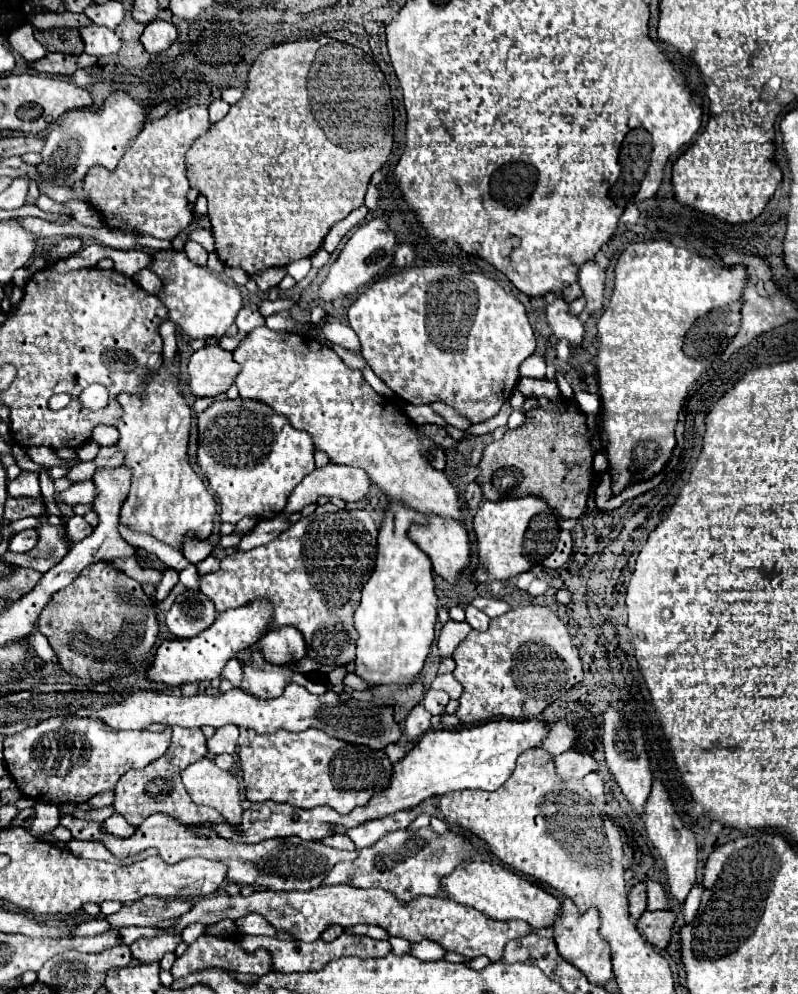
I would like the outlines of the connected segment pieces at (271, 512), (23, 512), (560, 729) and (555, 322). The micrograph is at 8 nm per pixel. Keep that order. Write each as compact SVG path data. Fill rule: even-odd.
M215 400L197 416L197 430L197 464L211 492L219 498L221 522L235 524L245 516L255 520L275 518L285 508L291 490L315 470L315 448L309 434L295 430L261 402Z
M41 496L33 502L29 502L29 498L19 498L19 500L7 498L3 520L15 522L15 520L21 520L21 518L27 518L27 516L39 516L41 512L45 512L45 504L43 504Z
M557 722L549 728L545 740L539 744L539 748L547 750L549 754L561 754L569 750L575 744L575 728L569 722Z
M555 298L551 306L547 306L547 324L551 328L551 336L561 342L567 340L571 346L581 344L583 340L583 324L577 316L569 314L567 302L563 298Z

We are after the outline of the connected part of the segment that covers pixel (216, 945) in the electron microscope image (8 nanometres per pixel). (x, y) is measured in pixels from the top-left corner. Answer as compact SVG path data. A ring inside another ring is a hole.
M199 936L193 944L187 946L185 954L175 960L171 974L173 978L183 978L205 968L225 968L233 972L263 976L269 972L269 962L271 958L265 954L265 950L245 954L233 938Z

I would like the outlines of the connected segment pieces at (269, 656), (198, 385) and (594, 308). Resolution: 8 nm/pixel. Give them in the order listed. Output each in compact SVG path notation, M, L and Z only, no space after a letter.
M285 626L285 630L271 630L257 642L259 652L271 664L297 662L305 656L305 642L299 630Z
M203 346L189 358L189 390L195 398L217 398L231 388L237 370L231 352L219 346Z
M587 262L581 266L577 274L577 282L587 300L585 310L593 316L603 306L603 288L605 288L605 270L601 270L595 262Z

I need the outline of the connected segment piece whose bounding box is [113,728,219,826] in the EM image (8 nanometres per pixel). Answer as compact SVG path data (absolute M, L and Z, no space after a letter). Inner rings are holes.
M173 728L173 738L169 750L153 760L149 766L139 770L129 770L115 786L115 802L113 808L127 818L131 826L139 826L147 816L155 812L169 814L177 818L183 824L205 824L219 818L219 812L213 808L197 806L189 798L187 790L181 782L181 770L185 770L189 764L205 758L207 754L207 740L199 728Z

